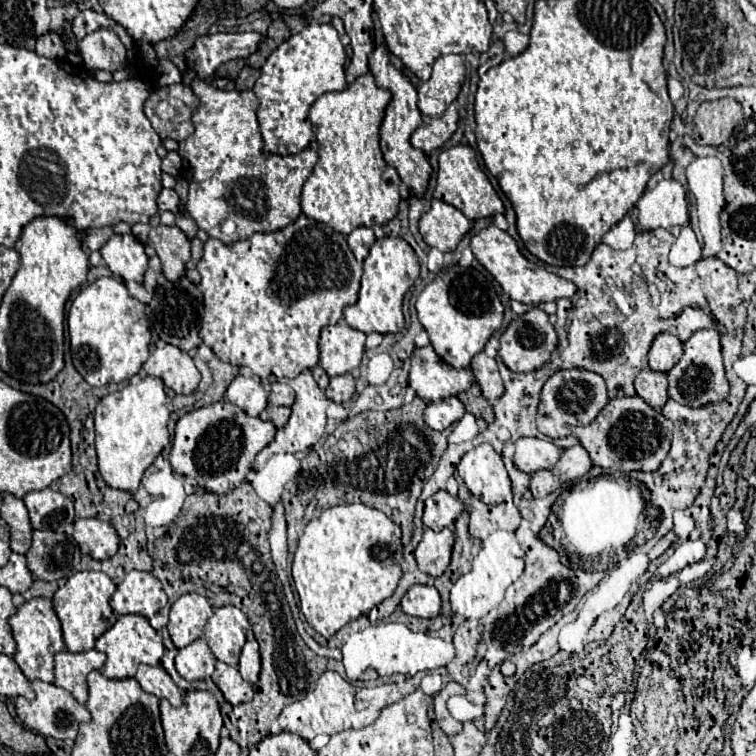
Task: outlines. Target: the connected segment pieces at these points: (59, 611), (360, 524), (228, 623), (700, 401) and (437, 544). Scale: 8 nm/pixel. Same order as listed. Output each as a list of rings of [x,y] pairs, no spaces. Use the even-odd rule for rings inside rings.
[[[80,571],[74,573],[66,585],[62,585],[54,597],[54,611],[62,623],[62,635],[64,635],[64,643],[66,649],[72,653],[80,653],[80,651],[88,651],[94,647],[96,637],[100,637],[106,629],[110,629],[116,619],[118,613],[110,607],[110,597],[116,591],[116,585],[112,583],[112,579],[102,573],[102,571]]]
[[[350,503],[326,509],[318,519],[310,521],[300,535],[292,561],[292,579],[300,597],[300,609],[306,621],[322,635],[332,637],[346,623],[366,615],[372,607],[388,599],[402,577],[402,541],[400,527],[382,511],[364,503]]]
[[[234,605],[216,609],[208,623],[204,625],[204,637],[214,657],[232,667],[238,665],[242,645],[246,643],[246,631],[248,619]]]
[[[700,329],[684,343],[682,359],[666,373],[668,375],[668,397],[680,405],[704,407],[708,403],[720,403],[726,399],[730,385],[724,375],[720,333],[716,329]]]
[[[424,529],[424,537],[416,547],[418,569],[424,571],[426,575],[440,577],[450,565],[452,545],[454,545],[454,533],[450,529],[442,531]]]

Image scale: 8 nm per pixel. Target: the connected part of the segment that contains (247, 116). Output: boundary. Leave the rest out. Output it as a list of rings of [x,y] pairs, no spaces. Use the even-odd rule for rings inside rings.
[[[186,67],[182,81],[192,87],[200,99],[200,109],[194,113],[194,135],[180,143],[180,157],[184,161],[190,183],[186,211],[212,239],[224,245],[234,245],[254,233],[280,231],[298,219],[302,185],[312,173],[318,153],[310,147],[296,155],[270,155],[262,151],[262,137],[258,129],[256,109],[260,105],[252,91],[220,91]],[[232,219],[236,223],[234,235],[220,231],[222,223]]]

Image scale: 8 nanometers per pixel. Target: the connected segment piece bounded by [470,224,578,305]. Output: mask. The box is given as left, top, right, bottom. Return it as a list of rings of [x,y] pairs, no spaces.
[[[494,224],[482,229],[478,235],[474,235],[470,247],[472,247],[476,259],[484,265],[484,269],[492,273],[492,277],[502,285],[504,293],[514,301],[536,305],[542,301],[558,301],[562,297],[572,297],[578,291],[578,287],[572,281],[550,273],[544,265],[528,261],[522,255],[518,243],[506,231],[498,229]]]

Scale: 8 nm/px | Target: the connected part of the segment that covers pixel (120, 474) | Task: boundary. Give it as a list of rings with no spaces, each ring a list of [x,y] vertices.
[[[144,377],[138,385],[126,385],[100,399],[94,411],[98,471],[108,487],[136,493],[144,471],[154,463],[162,449],[170,443],[164,383],[160,377]]]

